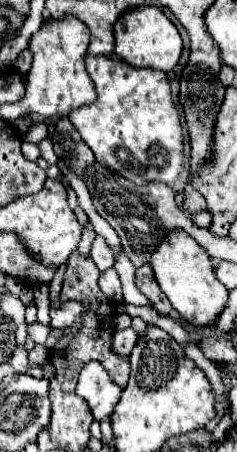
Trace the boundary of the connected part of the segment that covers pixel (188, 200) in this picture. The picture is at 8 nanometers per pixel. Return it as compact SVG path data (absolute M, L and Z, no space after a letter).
M190 179L186 183L186 187L184 187L184 193L186 193L186 197L184 197L184 209L188 213L198 213L198 211L206 209L206 201L202 199L202 195L198 195L198 191L194 191L194 187L190 187Z

